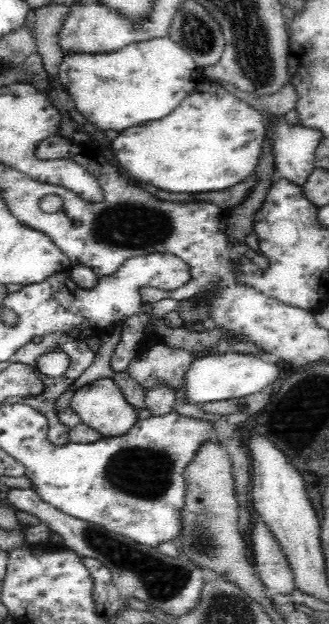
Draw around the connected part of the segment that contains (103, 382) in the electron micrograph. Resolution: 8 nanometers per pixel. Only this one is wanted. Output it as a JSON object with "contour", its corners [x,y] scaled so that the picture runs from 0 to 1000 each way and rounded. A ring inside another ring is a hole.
{"contour":[[[313,604],[246,619],[213,638],[207,654],[243,667],[243,675],[313,699],[377,697],[416,676],[416,660],[383,644],[347,606]]]}

